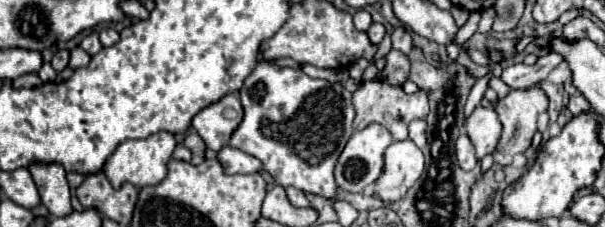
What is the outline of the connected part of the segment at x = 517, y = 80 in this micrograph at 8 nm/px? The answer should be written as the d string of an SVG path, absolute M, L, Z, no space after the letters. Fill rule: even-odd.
M541 56L537 60L537 64L533 66L525 66L525 64L513 64L507 66L503 70L501 80L507 82L511 88L529 88L529 86L537 86L539 82L543 82L547 78L547 74L559 66L563 60L561 56Z

